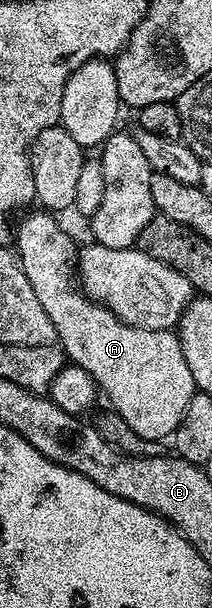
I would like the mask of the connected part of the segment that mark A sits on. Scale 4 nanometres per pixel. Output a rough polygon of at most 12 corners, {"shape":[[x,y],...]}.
{"shape":[[45,209],[16,254],[57,342],[132,433],[169,440],[196,390],[173,330],[120,321]]}

